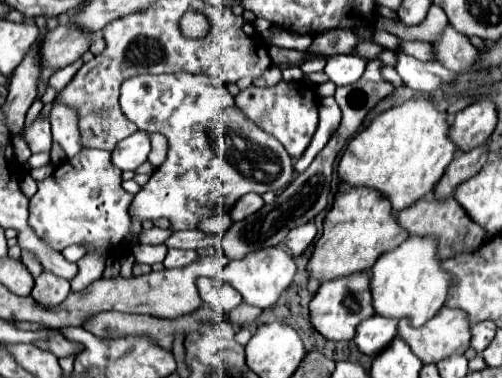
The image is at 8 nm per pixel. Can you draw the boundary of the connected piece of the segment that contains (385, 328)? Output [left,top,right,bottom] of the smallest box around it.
[355,315,397,355]

